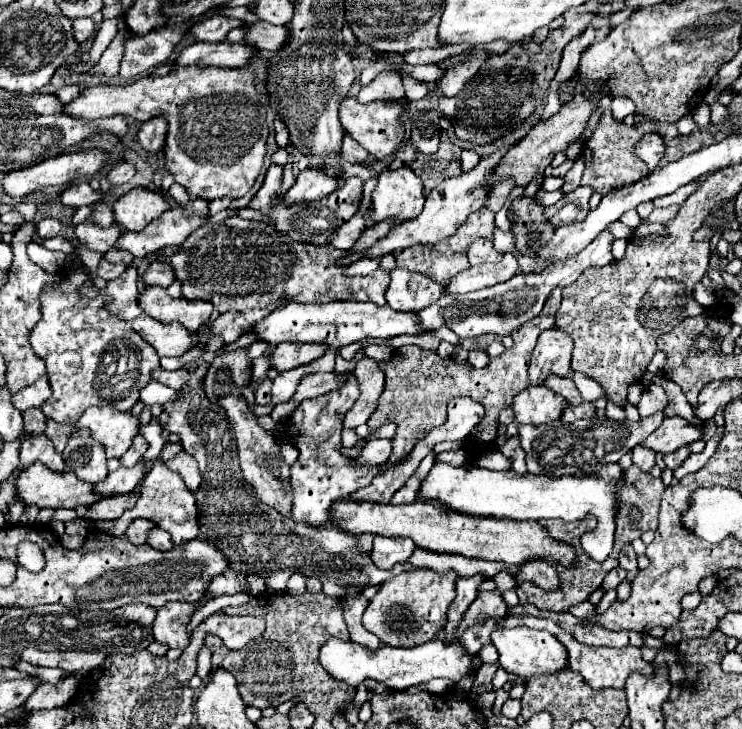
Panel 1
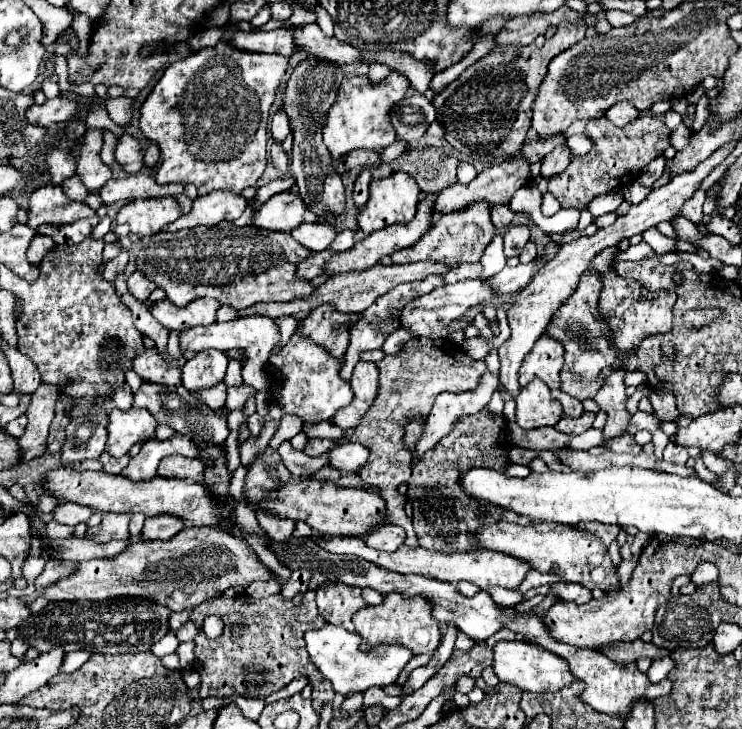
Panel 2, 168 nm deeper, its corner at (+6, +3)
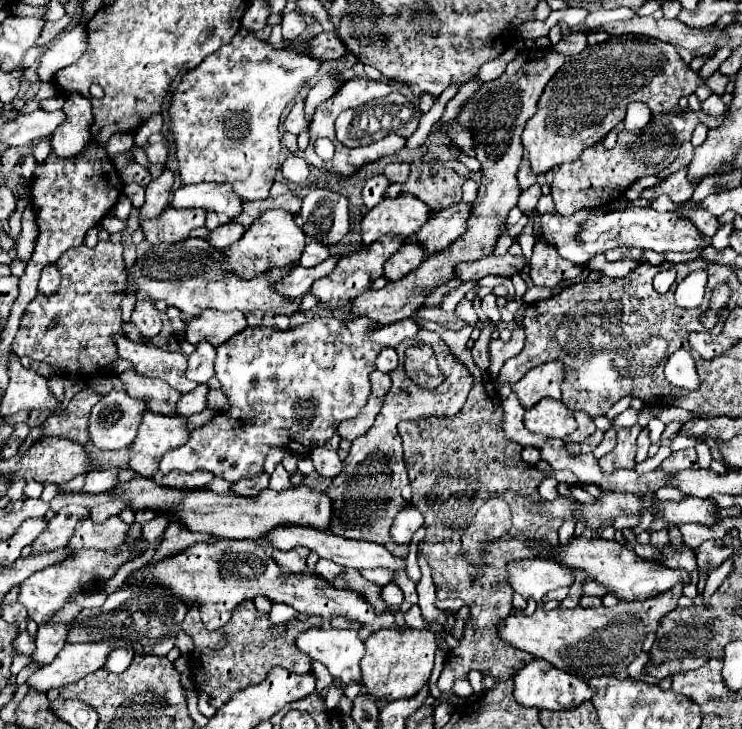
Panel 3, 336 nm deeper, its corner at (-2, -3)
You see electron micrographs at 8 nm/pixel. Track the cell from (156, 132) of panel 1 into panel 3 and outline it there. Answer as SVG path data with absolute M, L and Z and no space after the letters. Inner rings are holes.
M164 169L160 177L146 187L146 201L140 209L140 219L158 217L158 213L166 209L166 203L170 203L172 185L174 185L174 173L170 169Z

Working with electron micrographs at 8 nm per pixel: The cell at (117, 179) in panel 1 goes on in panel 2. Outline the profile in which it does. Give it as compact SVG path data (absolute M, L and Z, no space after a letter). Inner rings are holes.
M124 135L116 147L116 161L118 165L122 165L122 169L126 173L138 173L144 167L144 151L142 145L138 143L138 139L134 139L132 135Z

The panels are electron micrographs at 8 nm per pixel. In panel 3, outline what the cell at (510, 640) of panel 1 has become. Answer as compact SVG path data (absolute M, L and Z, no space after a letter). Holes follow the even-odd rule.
M544 659L528 661L522 669L518 669L514 673L512 681L514 681L514 699L516 699L516 703L520 703L524 707L570 709L570 707L576 707L594 695L594 691L590 689L590 685L584 679L566 673L566 671L554 667L552 663L544 661Z

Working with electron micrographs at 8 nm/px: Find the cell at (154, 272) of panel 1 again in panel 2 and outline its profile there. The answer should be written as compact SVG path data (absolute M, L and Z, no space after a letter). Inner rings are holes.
M134 271L130 277L128 277L128 291L134 299L138 299L140 303L148 301L148 295L156 289L156 285L152 281L148 281L140 271Z

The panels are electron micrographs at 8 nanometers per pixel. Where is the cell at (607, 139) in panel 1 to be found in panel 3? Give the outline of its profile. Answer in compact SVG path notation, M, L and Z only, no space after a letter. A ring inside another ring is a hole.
M686 109L676 115L674 113L658 115L642 131L636 133L618 131L614 149L604 149L602 143L588 147L576 161L562 163L560 167L554 169L556 177L550 195L554 197L558 213L572 215L582 207L606 207L618 201L636 179L642 179L646 175L658 175L660 171L664 171L676 159L680 145L684 141L690 141L692 131L698 123L716 127L716 123L720 121L722 117L710 117L704 111Z

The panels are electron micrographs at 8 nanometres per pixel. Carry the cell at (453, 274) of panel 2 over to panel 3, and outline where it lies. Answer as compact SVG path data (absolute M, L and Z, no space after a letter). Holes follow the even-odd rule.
M466 281L466 283L462 283L460 287L452 289L450 293L446 293L446 295L444 295L444 299L442 299L442 307L444 307L446 311L456 309L456 305L464 299L464 295L466 295L472 287L476 287L476 283L474 283L474 281Z

